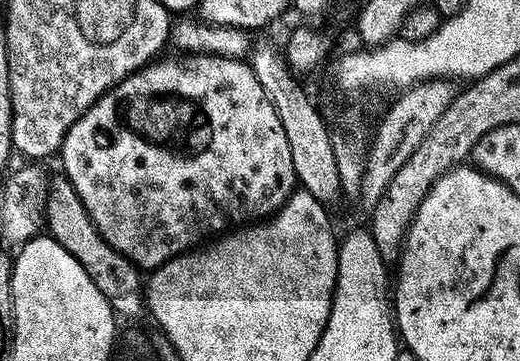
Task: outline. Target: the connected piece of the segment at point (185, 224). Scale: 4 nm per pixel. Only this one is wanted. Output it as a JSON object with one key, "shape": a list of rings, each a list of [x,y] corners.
{"shape":[[[195,52],[193,55],[174,56],[176,57],[170,57],[167,61],[160,61],[161,59],[150,61],[135,69],[133,73],[127,73],[113,87],[101,93],[74,120],[69,131],[64,135],[60,150],[61,172],[72,183],[76,195],[80,195],[80,203],[84,203],[92,223],[100,231],[102,238],[142,271],[157,269],[159,265],[172,260],[179,253],[187,252],[199,243],[229,230],[235,223],[254,223],[277,213],[285,201],[296,192],[296,186],[299,184],[284,124],[280,121],[280,116],[277,115],[271,100],[264,95],[264,89],[260,87],[260,82],[253,74],[250,64],[240,57],[221,57],[214,53]]]}

